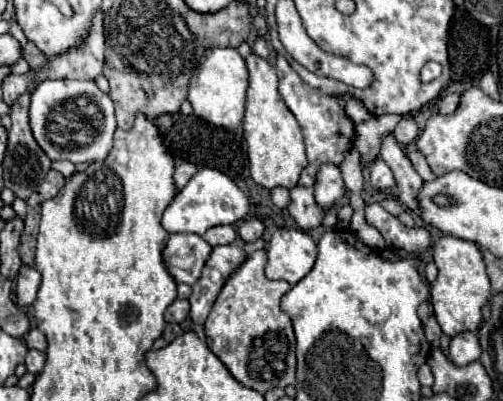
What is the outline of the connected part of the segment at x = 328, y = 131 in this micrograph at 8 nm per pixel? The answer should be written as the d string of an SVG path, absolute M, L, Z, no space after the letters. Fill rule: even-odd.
M278 57L276 71L278 71L278 81L280 81L280 87L278 87L280 95L284 97L288 109L294 113L296 121L300 123L302 133L304 133L304 143L306 143L308 165L302 171L298 185L312 187L320 165L324 165L324 163L340 165L344 161L344 155L352 149L352 143L354 143L354 123L350 121L350 117L344 113L344 109L340 107L340 103L334 97L324 97L322 93L318 93L318 89L306 85L298 77L298 73L288 65L286 57Z

